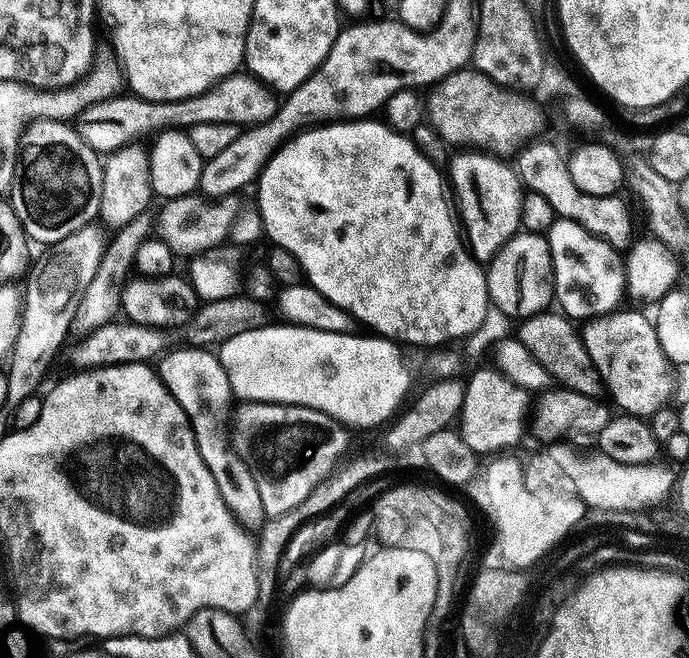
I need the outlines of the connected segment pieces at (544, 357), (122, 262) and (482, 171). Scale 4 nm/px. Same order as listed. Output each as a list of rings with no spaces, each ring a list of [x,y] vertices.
[[[545,310],[537,316],[530,316],[519,321],[518,338],[522,346],[526,346],[530,354],[534,354],[536,361],[543,364],[549,377],[559,387],[568,388],[571,392],[578,394],[603,397],[606,392],[604,380],[598,374],[590,354],[584,349],[584,341],[577,328],[575,330],[572,326],[573,321],[563,314],[551,316],[550,313],[551,311]]]
[[[147,215],[134,218],[134,222],[126,222],[126,226],[117,229],[115,236],[107,241],[105,249],[102,252],[101,262],[94,274],[94,278],[85,283],[76,312],[71,320],[69,337],[75,340],[83,340],[88,337],[96,329],[103,327],[112,322],[121,309],[122,281],[125,281],[131,273],[136,263],[136,255],[138,254],[138,246],[142,246],[142,242],[149,239],[152,228],[151,221]]]
[[[464,150],[456,155],[450,160],[450,188],[456,191],[454,204],[458,209],[458,220],[473,258],[487,262],[504,243],[521,231],[520,211],[524,192],[520,177],[511,163],[495,156],[474,150]]]

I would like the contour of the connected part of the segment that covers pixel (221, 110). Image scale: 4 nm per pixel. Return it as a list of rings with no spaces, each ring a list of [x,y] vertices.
[[[237,70],[231,76],[222,78],[216,84],[210,85],[202,94],[181,100],[153,102],[143,100],[135,94],[124,95],[117,94],[109,101],[88,109],[75,125],[82,142],[86,142],[86,146],[93,148],[97,154],[118,150],[125,144],[133,143],[134,138],[140,138],[143,132],[148,131],[156,134],[161,130],[187,130],[202,122],[226,122],[241,126],[264,124],[276,116],[278,107],[277,93],[244,70]]]

